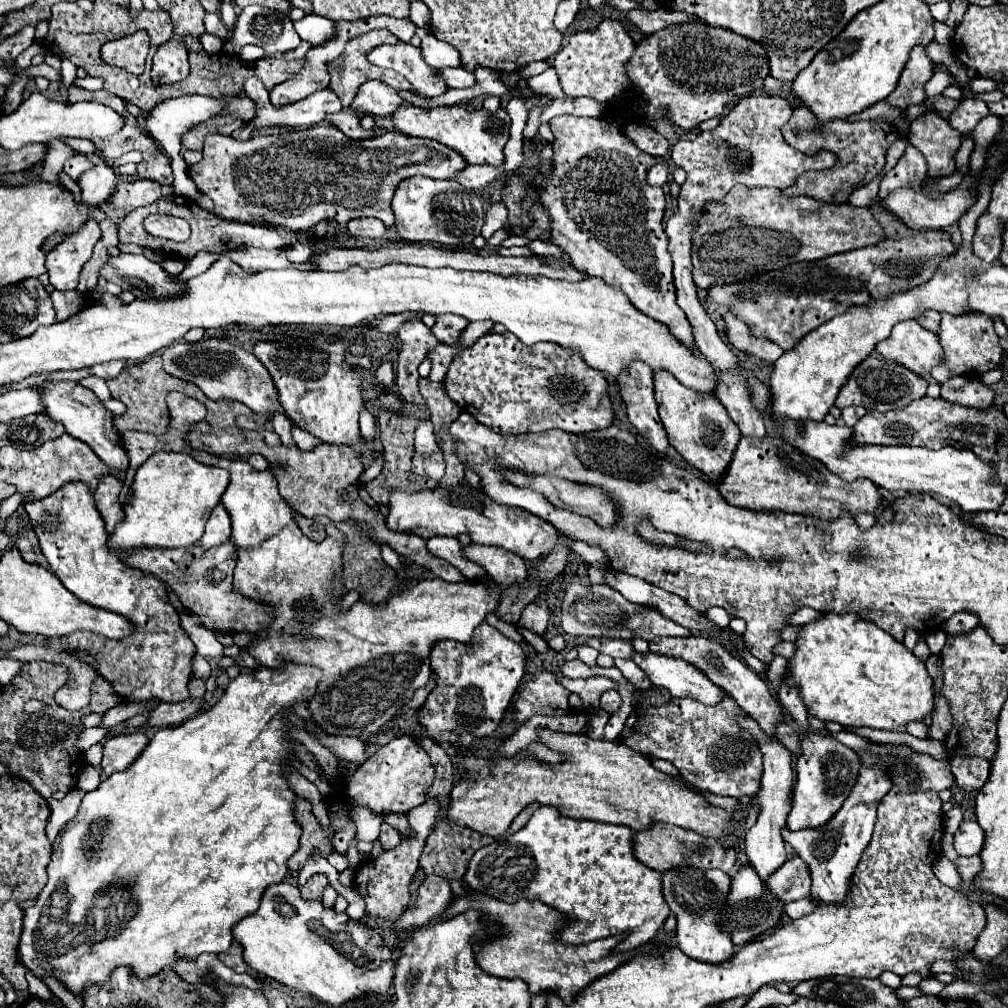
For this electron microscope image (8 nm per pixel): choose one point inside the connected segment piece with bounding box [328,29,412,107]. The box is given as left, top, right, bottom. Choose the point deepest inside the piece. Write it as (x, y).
(349, 72)

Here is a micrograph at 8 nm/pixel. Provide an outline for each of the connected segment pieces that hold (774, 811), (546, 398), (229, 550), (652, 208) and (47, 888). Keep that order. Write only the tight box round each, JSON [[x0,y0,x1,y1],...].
[[736,715,794,881],[432,315,616,435],[122,541,272,633],[534,115,696,349],[18,665,330,995]]

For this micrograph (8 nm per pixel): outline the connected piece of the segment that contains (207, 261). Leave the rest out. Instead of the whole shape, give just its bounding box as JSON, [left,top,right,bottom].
[172,251,220,281]

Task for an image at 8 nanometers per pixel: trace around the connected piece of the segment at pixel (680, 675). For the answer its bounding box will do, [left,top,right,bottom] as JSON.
[634,651,728,707]

